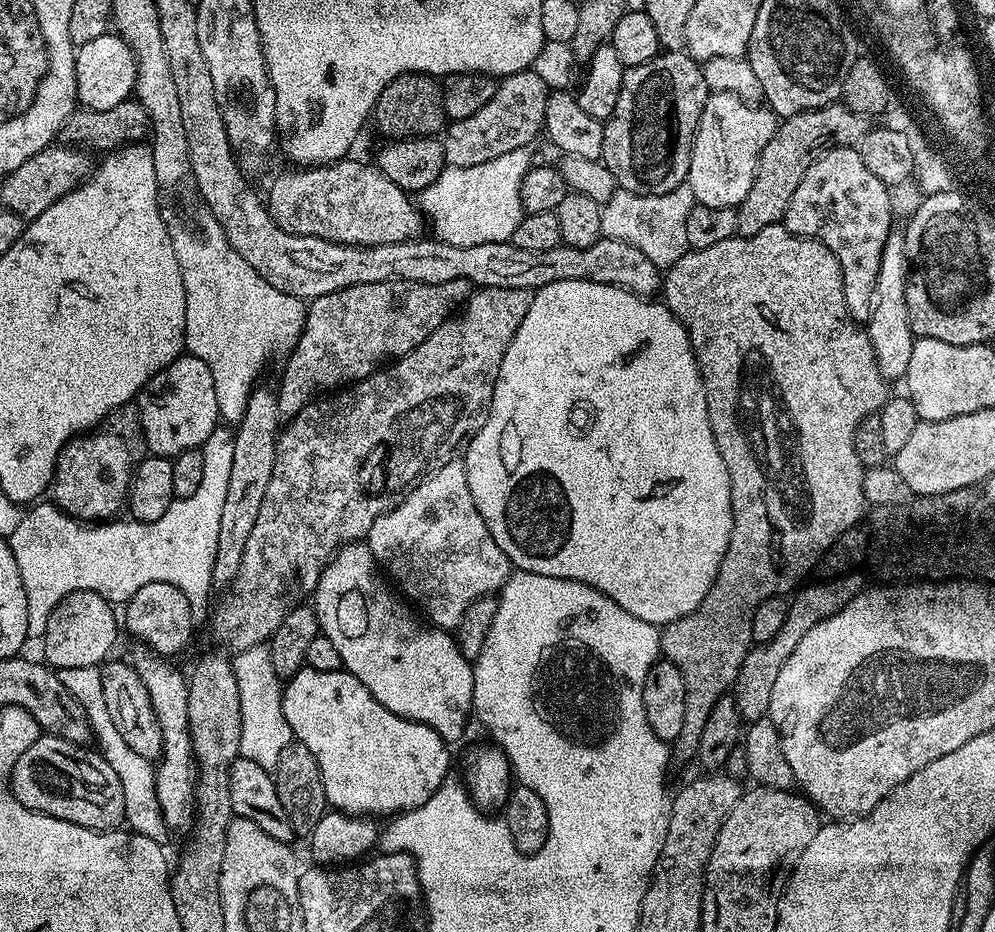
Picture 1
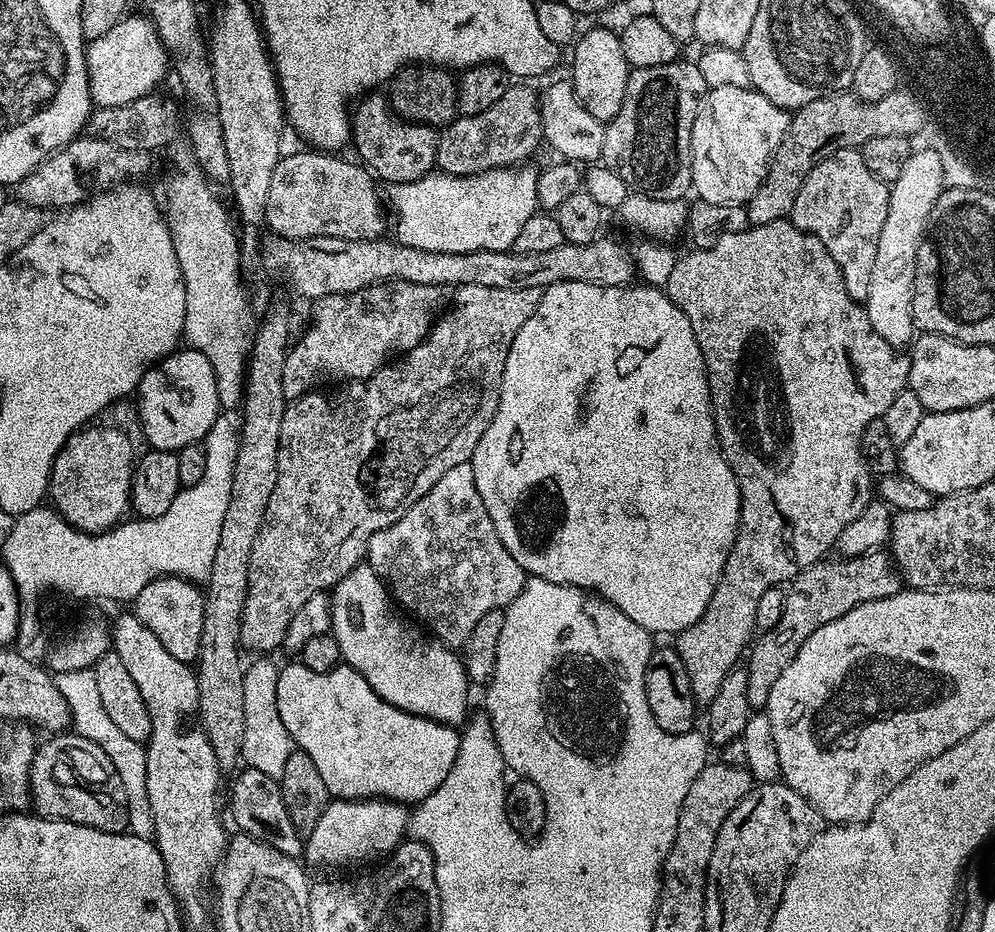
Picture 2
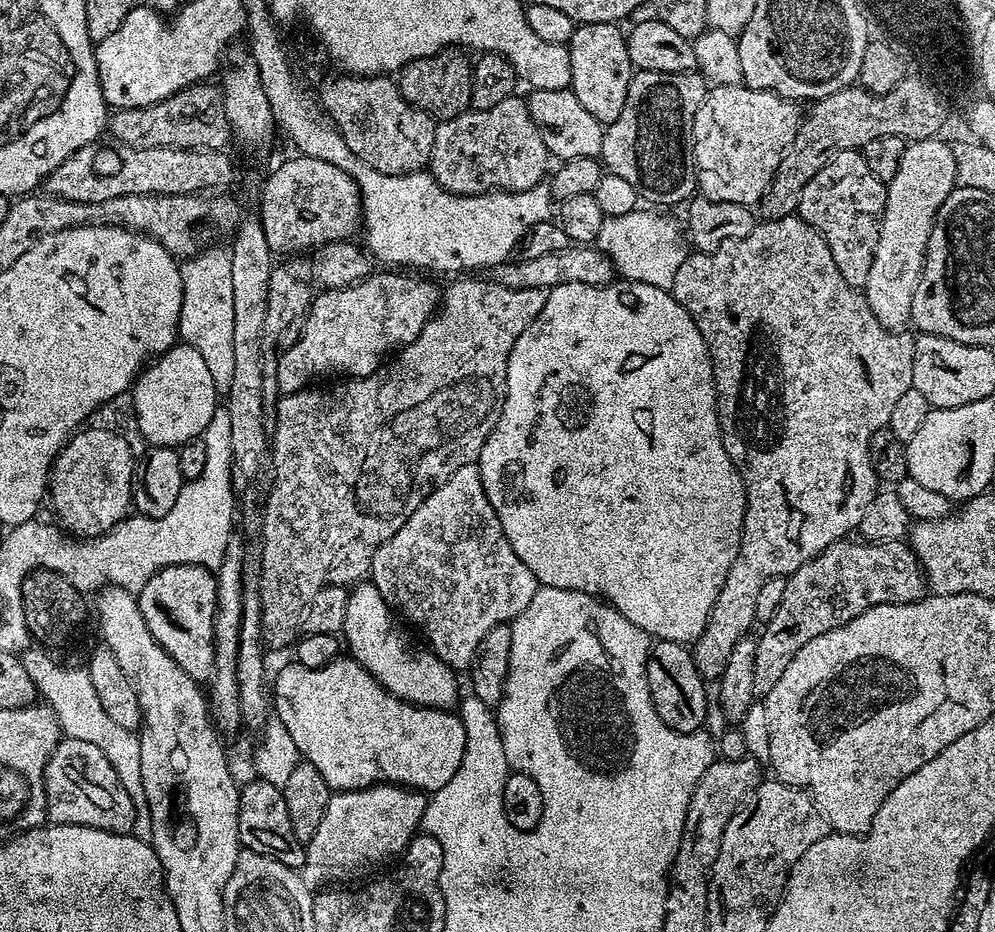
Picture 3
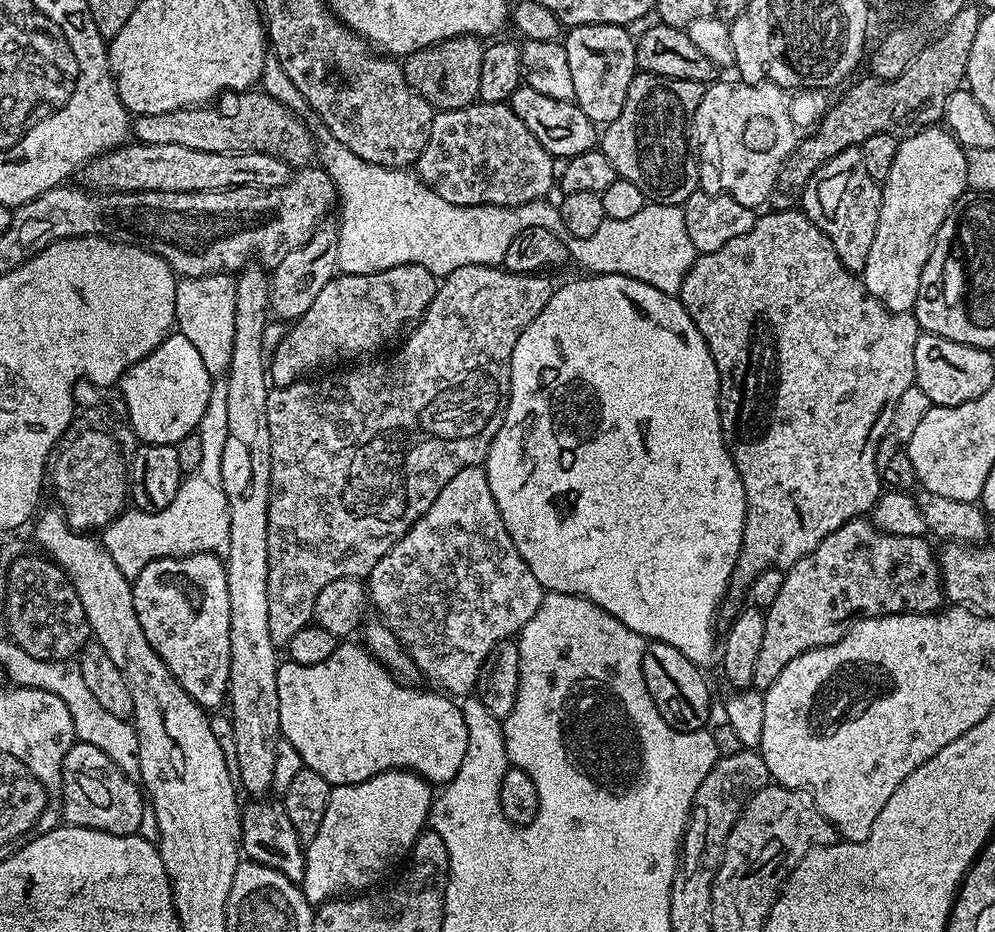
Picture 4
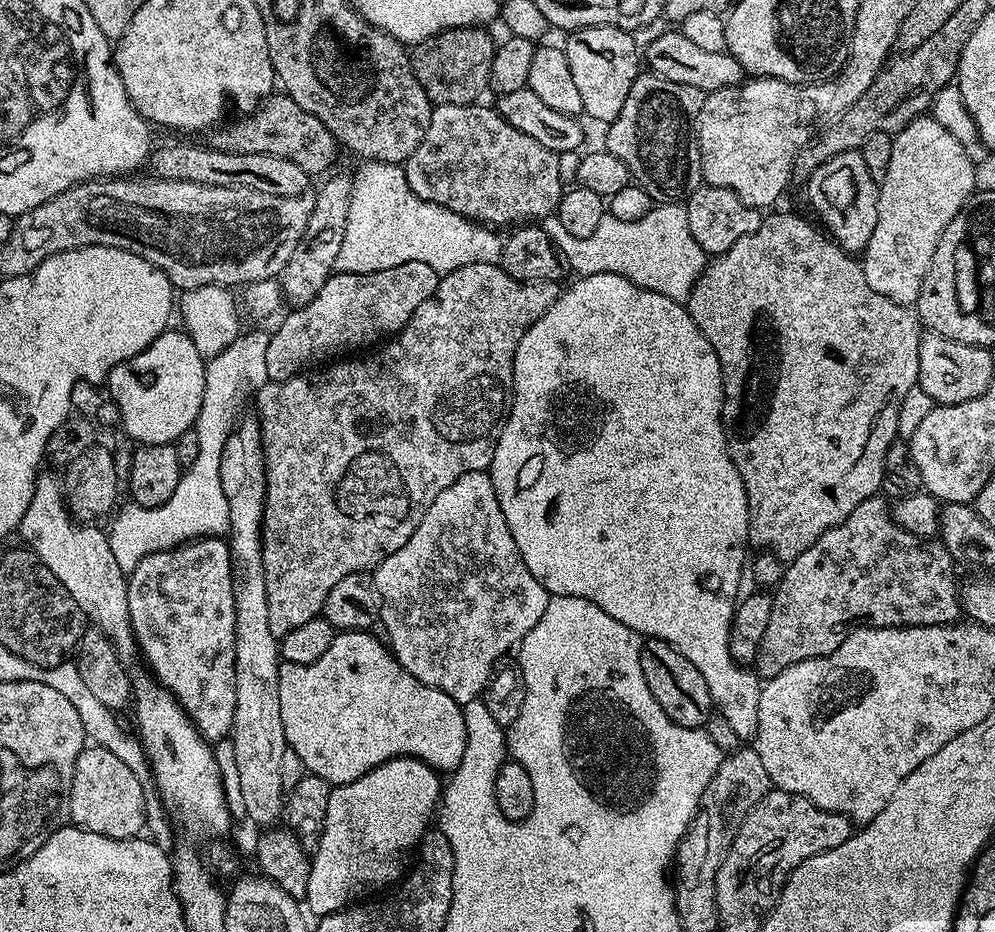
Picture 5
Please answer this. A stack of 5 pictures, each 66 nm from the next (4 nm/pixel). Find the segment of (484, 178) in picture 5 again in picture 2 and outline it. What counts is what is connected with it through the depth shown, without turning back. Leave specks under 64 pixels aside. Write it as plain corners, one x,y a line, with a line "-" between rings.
510,86
490,110
482,110
482,114
473,116
457,115
451,124
444,125
439,133
438,154
436,155
436,168
451,176
473,176
482,174
486,170
495,168
511,168
523,165
536,152
536,147
541,147
544,139
542,122
540,121
540,101
537,93
528,88

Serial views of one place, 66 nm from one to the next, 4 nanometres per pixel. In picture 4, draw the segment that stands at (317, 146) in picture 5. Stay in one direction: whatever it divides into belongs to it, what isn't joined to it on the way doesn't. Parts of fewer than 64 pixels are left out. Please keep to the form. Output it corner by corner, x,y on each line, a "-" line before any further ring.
263,90
249,91
237,100
240,101
233,116
215,112
212,106
179,108
166,114
135,117
131,121
130,132
136,135
133,137
139,143
154,146
190,146
190,150
206,150
210,154
265,152
286,162
292,170
307,168
316,160
316,139
301,113
291,112

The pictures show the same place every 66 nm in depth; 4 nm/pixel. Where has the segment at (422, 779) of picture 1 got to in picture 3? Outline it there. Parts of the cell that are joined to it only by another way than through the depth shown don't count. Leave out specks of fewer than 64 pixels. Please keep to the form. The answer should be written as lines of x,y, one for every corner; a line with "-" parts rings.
337,658
321,668
307,668
301,664
289,662
277,676
276,673
274,676
274,716
282,722
282,726
286,726
290,738
294,738
294,746
298,746
301,757
312,764
314,770
318,770
318,774
326,778
329,788
336,792
353,792
359,788
370,788
373,784
399,784
425,794
437,792
440,787
450,781
450,778
453,778
459,763
462,762
463,751
466,747
466,730
455,711
421,708
418,704
408,704
405,700
390,695
357,660
351,658

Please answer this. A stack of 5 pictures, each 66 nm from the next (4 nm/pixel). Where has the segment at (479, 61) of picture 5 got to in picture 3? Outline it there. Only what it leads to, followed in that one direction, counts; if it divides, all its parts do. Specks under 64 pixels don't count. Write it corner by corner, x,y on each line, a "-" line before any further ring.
445,50
411,60
398,73
402,98
406,98
406,102
410,102
418,110
430,114
437,122
469,111
472,108
470,90
473,61
467,60
463,55
467,56
460,50

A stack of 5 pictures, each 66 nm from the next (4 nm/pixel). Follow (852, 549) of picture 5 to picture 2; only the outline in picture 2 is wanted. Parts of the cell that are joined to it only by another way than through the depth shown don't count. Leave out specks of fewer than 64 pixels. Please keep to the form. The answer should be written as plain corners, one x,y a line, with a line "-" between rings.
873,550
864,556
832,559
825,558
798,573
795,580
787,585
784,594
784,613
778,626
761,631
755,637
746,656
746,698
754,710
763,709
767,705
770,690
774,690
774,682
778,682
782,670
790,666
802,642
806,642
806,638
810,638
810,634
814,634
818,626
834,622
834,618
842,618
842,614
854,610
854,606
862,602
890,598
902,590
900,570
887,551

